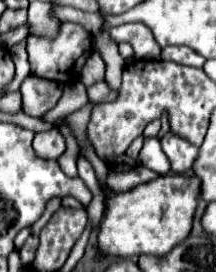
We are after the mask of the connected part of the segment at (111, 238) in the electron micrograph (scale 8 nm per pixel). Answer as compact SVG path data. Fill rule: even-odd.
M166 174L158 176L152 182L134 186L126 192L114 192L108 186L102 186L106 216L98 230L98 250L102 256L164 256L176 244L180 244L190 228L198 202L200 182L194 176L184 174Z

